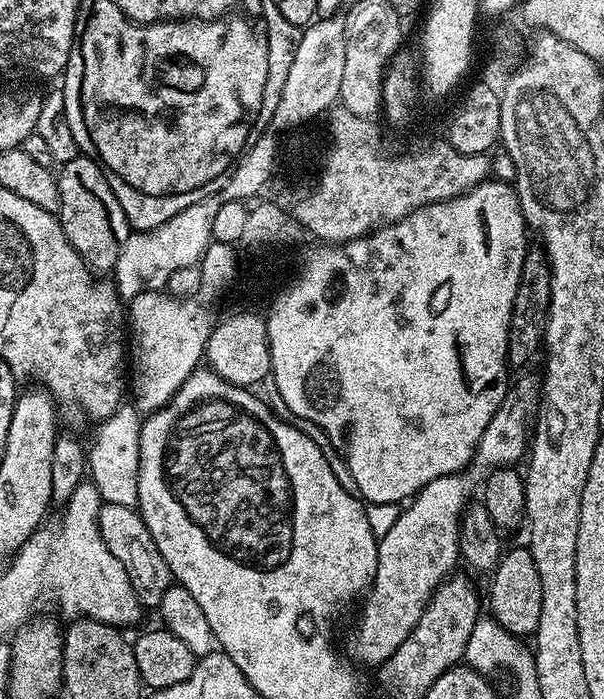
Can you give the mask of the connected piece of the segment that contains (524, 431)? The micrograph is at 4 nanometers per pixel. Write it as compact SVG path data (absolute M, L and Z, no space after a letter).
M539 375L520 376L517 380L515 377L507 394L504 395L502 406L498 406L494 418L490 418L490 426L482 430L482 438L467 469L434 478L434 482L427 484L421 492L412 497L394 526L378 540L376 545L378 566L372 579L372 586L366 593L368 601L364 604L364 613L360 616L360 629L356 632L356 656L362 663L373 666L384 664L394 654L394 650L398 650L398 646L402 646L402 642L410 638L410 630L418 626L418 618L422 618L430 598L436 592L436 587L449 579L453 571L451 568L455 566L456 560L458 564L461 559L460 519L464 515L464 509L473 499L472 491L475 488L477 491L494 469L516 466L519 465L519 460L521 463L525 459L530 448L530 433L534 428L536 414L540 410L541 391L542 380Z

